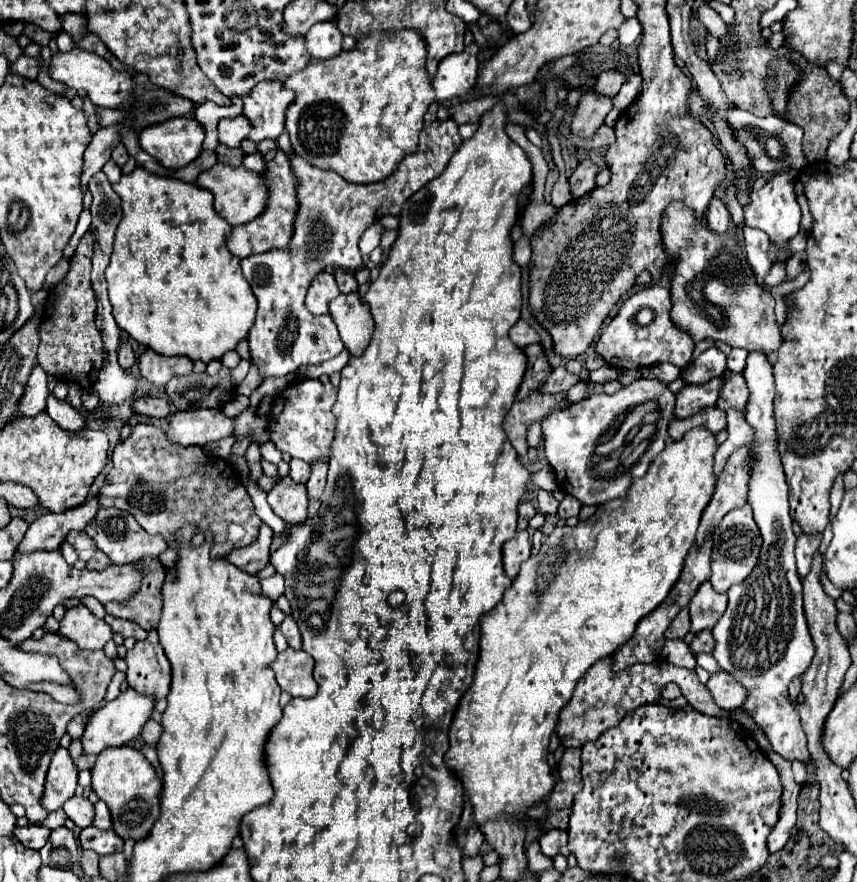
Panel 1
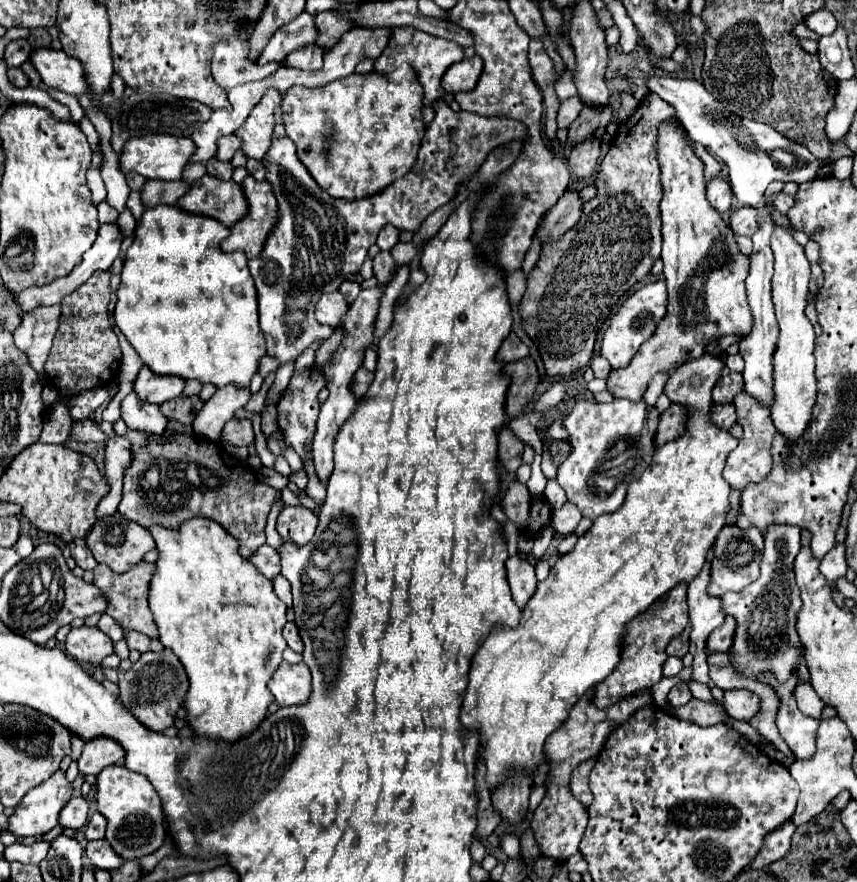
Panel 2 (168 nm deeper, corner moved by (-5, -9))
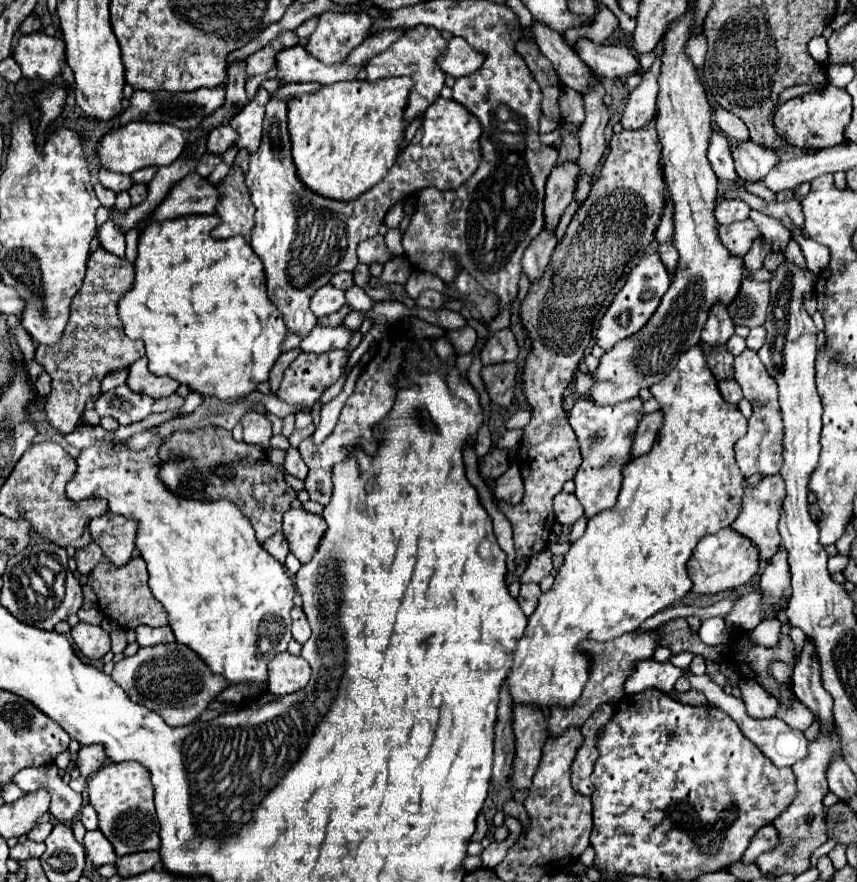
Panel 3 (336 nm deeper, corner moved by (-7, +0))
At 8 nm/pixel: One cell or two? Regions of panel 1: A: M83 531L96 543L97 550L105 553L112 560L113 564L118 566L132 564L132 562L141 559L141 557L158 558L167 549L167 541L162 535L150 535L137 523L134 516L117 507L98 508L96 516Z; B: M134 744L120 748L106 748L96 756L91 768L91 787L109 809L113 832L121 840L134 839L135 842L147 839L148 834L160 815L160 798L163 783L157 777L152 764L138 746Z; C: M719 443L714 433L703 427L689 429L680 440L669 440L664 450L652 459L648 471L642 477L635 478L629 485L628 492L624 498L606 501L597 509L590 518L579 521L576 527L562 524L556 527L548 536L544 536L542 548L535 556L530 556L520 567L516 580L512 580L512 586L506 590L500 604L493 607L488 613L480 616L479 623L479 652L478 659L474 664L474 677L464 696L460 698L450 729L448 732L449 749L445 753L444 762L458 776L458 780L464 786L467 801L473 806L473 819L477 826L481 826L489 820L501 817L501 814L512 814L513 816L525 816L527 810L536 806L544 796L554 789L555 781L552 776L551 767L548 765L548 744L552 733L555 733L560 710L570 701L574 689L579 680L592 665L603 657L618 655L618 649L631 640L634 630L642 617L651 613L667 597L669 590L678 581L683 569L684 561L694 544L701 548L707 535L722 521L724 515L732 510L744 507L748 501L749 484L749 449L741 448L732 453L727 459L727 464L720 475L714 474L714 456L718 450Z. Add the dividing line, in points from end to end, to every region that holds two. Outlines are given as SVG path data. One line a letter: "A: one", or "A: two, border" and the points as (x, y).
A: one
B: one
C: two, border (717, 476), (711, 499), (701, 513), (694, 538), (695, 543)

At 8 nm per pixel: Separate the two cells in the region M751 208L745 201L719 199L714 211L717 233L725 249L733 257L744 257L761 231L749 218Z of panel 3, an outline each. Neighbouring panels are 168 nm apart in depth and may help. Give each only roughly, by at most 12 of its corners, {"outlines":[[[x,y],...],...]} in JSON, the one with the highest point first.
{"outlines":[[[719,199],[714,211],[718,224],[749,218],[745,201]],[[750,218],[718,224],[719,240],[744,257],[761,231]]]}

